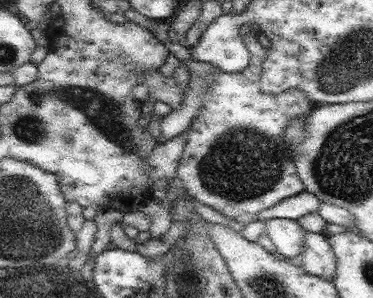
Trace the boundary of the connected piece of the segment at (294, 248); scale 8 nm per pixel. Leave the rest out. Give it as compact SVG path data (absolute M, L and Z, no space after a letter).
M283 217L270 219L267 221L266 233L282 254L289 258L303 255L306 230L299 220Z

